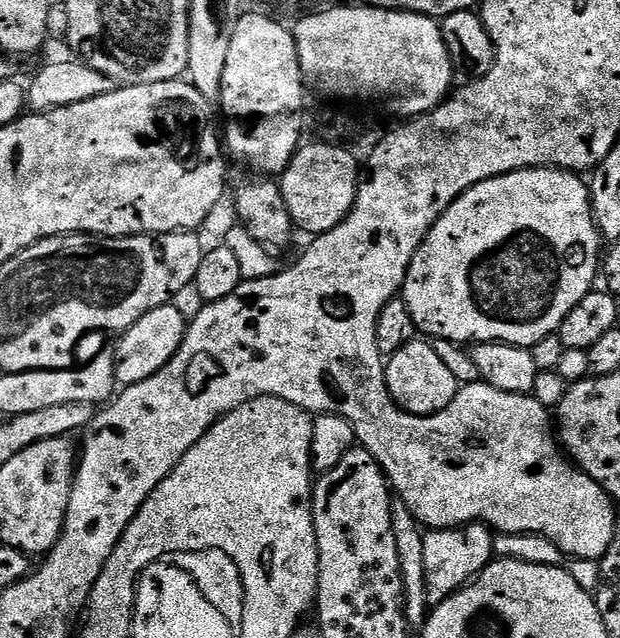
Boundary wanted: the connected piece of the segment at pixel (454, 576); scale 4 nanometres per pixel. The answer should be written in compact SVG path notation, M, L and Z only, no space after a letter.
M470 523L453 530L430 530L424 540L424 580L428 584L431 607L439 606L458 590L477 578L481 570L495 561L494 534L485 523Z

